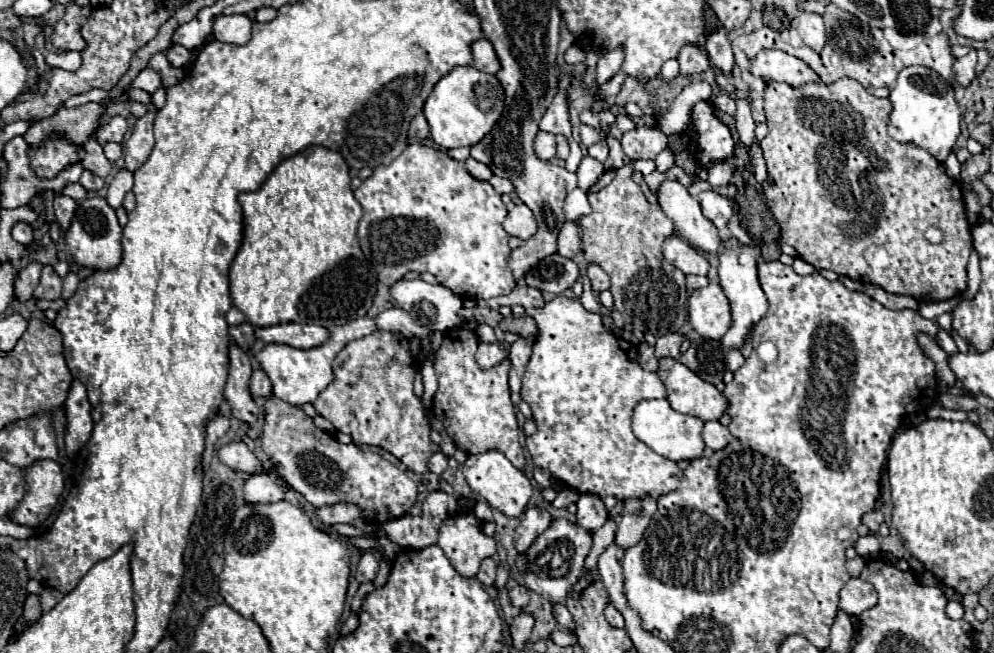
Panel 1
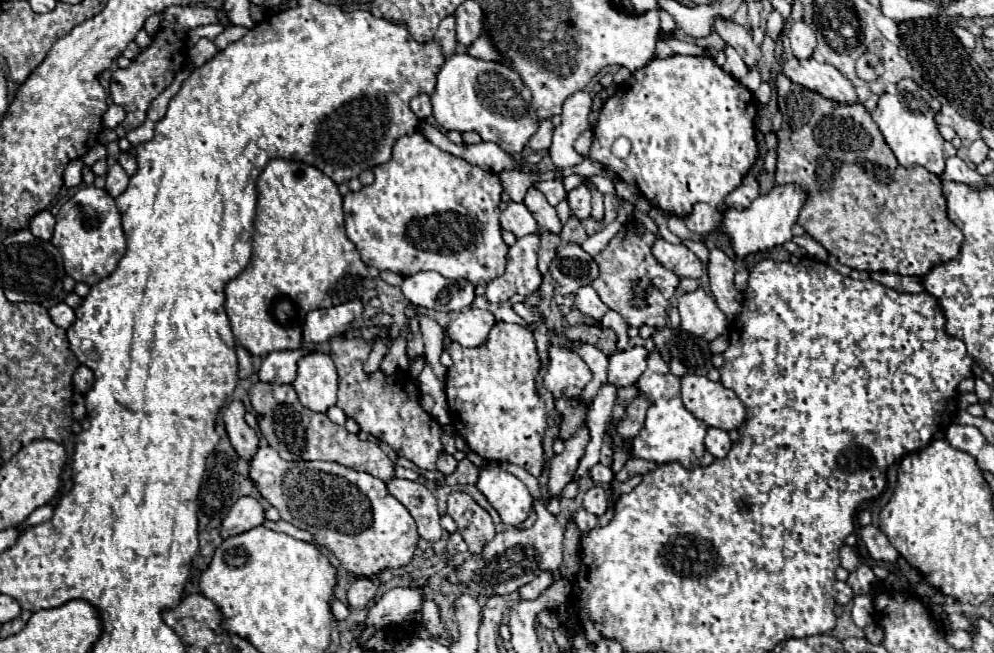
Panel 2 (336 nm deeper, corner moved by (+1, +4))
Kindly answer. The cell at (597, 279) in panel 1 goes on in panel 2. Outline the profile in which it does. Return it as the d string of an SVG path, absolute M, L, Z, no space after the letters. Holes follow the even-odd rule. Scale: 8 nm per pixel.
M583 286L583 288L575 294L575 308L577 308L583 316L593 318L595 322L599 322L599 320L605 316L605 312L609 310L609 308L601 302L601 298L597 296L597 292L595 292L591 286Z

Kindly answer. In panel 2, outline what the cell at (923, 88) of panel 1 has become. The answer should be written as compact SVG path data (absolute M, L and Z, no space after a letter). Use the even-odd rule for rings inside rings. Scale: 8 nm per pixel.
M901 80L897 84L897 92L883 94L877 102L875 112L871 114L873 122L879 126L887 146L893 150L897 162L903 168L909 166L923 166L933 174L941 174L945 170L945 158L943 158L943 136L937 130L935 114L939 112L939 102L921 86L917 86L913 80Z

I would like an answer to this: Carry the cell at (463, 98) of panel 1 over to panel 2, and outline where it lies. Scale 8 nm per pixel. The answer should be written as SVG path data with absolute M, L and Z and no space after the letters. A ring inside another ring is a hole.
M467 52L453 54L445 60L437 74L431 104L433 116L441 128L459 132L475 130L483 141L495 142L509 154L521 154L539 126L529 88L521 82L519 74L501 62L479 60Z

